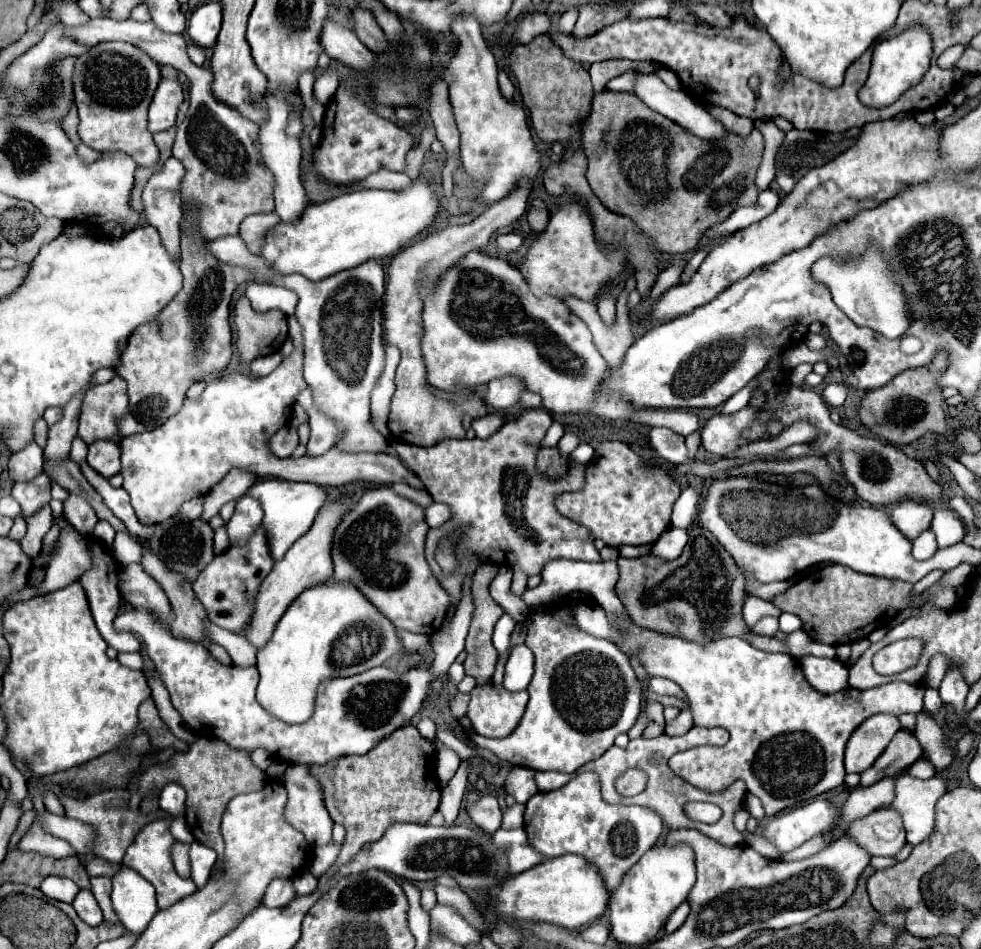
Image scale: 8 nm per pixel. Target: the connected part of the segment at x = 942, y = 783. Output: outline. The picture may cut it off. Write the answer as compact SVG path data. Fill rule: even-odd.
M936 774L930 780L900 776L896 782L896 798L890 808L898 810L906 828L906 842L916 846L934 830L934 806L946 792L946 778Z

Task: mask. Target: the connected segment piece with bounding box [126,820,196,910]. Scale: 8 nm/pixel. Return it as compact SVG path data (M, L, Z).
M156 820L152 824L148 824L144 830L140 830L140 834L136 836L136 840L130 846L130 858L126 858L126 866L136 870L140 876L144 876L156 888L156 898L158 898L160 910L164 910L164 908L176 904L180 898L186 898L192 892L196 892L196 884L190 878L180 878L178 872L174 870L174 864L170 858L170 848L174 844L174 838L168 832L168 826L170 826L170 820Z

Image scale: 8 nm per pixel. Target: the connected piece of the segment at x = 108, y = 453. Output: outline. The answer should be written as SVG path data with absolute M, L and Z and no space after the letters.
M96 440L88 446L88 464L100 476L110 478L120 472L120 446L110 440Z

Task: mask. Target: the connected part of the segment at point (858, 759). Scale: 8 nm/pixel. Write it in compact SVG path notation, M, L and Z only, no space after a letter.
M876 714L862 722L846 746L846 772L868 770L898 730L900 722L892 714Z

